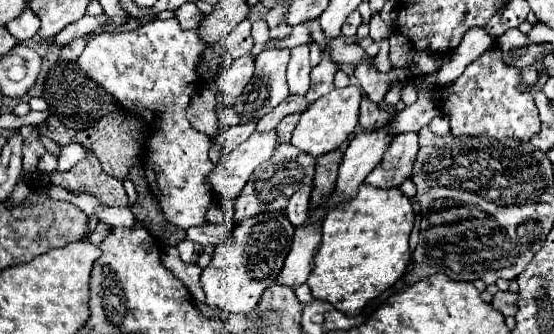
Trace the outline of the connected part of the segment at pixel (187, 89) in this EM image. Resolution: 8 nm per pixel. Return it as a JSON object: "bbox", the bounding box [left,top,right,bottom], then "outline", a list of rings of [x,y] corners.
{"bbox":[77,19,213,229],"outline":[[[165,19],[127,33],[95,35],[77,59],[79,67],[127,111],[149,123],[155,121],[155,133],[145,143],[143,167],[159,211],[181,229],[203,225],[205,211],[211,205],[209,185],[205,185],[205,177],[213,171],[207,155],[211,139],[193,131],[187,121],[189,101],[201,87],[197,65],[205,49],[207,43],[201,39],[199,27],[181,29],[177,19]]]}

